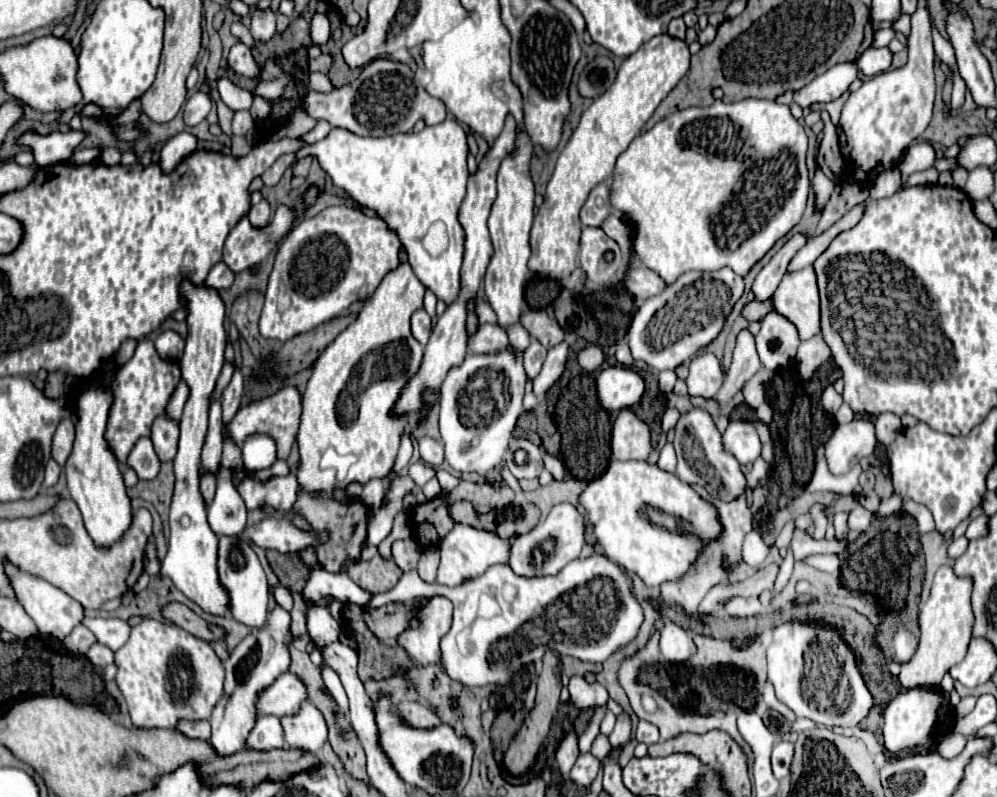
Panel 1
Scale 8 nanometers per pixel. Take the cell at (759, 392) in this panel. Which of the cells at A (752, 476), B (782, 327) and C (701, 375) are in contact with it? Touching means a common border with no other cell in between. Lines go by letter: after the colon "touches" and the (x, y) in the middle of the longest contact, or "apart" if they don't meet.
A: apart
B: touches (768, 369)
C: apart

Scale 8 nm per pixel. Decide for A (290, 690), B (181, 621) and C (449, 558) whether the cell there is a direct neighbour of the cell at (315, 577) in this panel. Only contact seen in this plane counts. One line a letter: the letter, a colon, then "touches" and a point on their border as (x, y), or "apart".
A: apart
B: apart
C: apart

